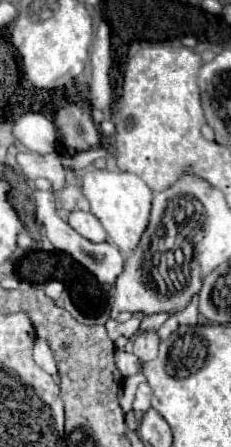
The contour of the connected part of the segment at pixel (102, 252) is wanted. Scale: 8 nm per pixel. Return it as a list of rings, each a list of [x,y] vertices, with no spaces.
[[[36,190],[36,192],[34,192],[34,202],[36,202],[36,216],[38,216],[38,220],[42,222],[48,240],[50,240],[58,250],[68,252],[74,260],[78,260],[84,268],[88,268],[88,270],[98,278],[98,282],[102,282],[102,284],[114,284],[116,278],[118,278],[118,276],[122,274],[122,270],[124,270],[124,258],[122,258],[120,250],[118,250],[116,246],[112,246],[110,242],[94,244],[94,242],[82,238],[76,230],[72,230],[62,218],[58,218],[58,214],[56,214],[56,202],[54,202],[54,194],[52,194],[52,192]]]

